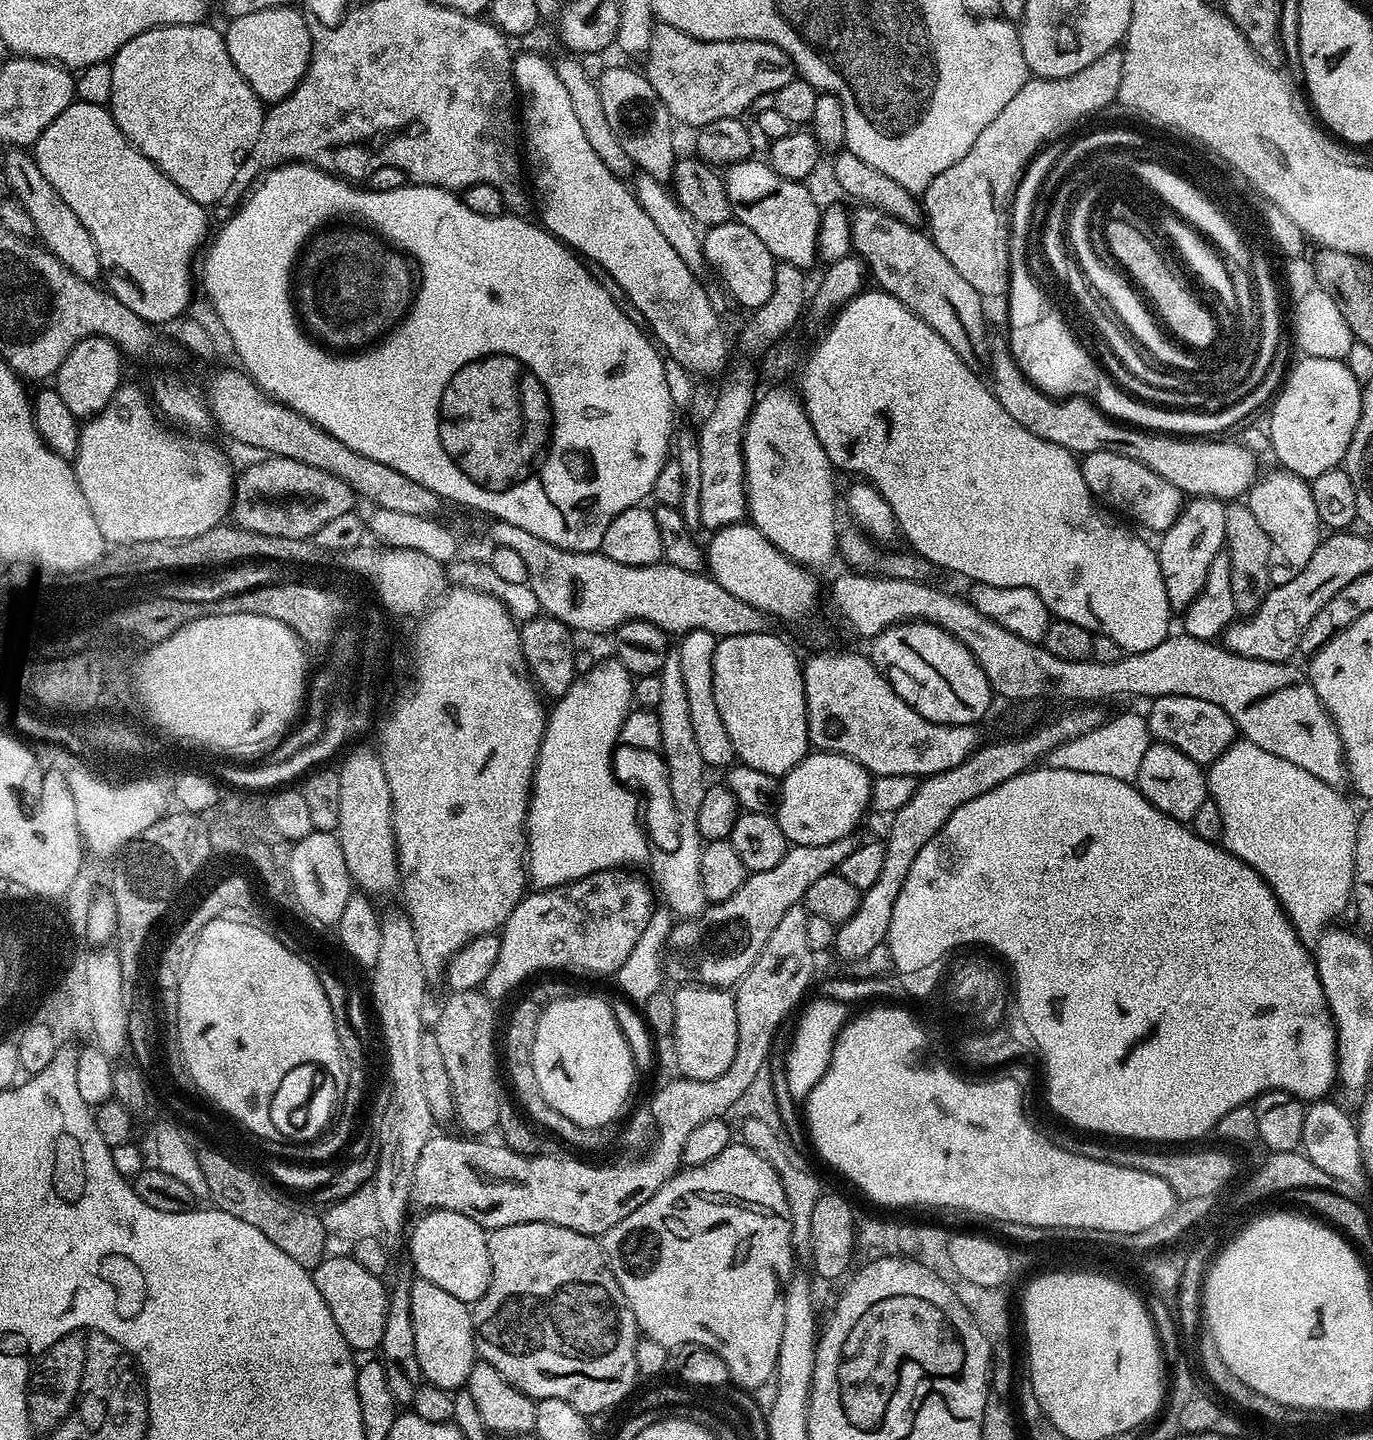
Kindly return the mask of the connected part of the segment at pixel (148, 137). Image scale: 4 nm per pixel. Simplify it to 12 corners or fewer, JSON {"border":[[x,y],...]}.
{"border":[[203,24],[110,63],[124,137],[194,202],[232,188],[265,105]]}

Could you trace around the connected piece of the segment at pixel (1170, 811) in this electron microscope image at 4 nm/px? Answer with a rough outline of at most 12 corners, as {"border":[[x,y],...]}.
{"border":[[1149,744],[1134,783],[1162,814],[1191,822],[1209,799],[1205,769]]}

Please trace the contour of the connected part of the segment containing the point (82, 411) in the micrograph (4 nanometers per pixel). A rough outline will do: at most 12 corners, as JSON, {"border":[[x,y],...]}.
{"border":[[87,336],[54,387],[78,418],[97,416],[122,383],[120,349]]}

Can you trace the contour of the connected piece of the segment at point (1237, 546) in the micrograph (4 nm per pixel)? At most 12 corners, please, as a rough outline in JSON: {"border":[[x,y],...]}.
{"border":[[1247,503],[1225,507],[1234,606],[1247,618],[1272,584],[1272,539]]}

